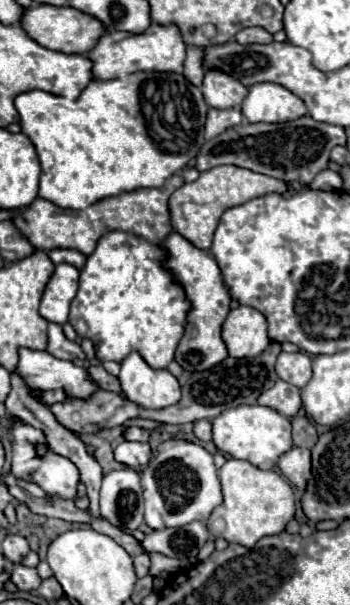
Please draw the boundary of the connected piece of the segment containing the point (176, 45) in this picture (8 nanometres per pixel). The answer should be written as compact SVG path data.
M151 23L143 33L105 33L87 57L93 61L93 73L101 81L117 79L121 75L137 71L173 71L183 73L187 45L181 41L181 31L177 25L157 25Z

